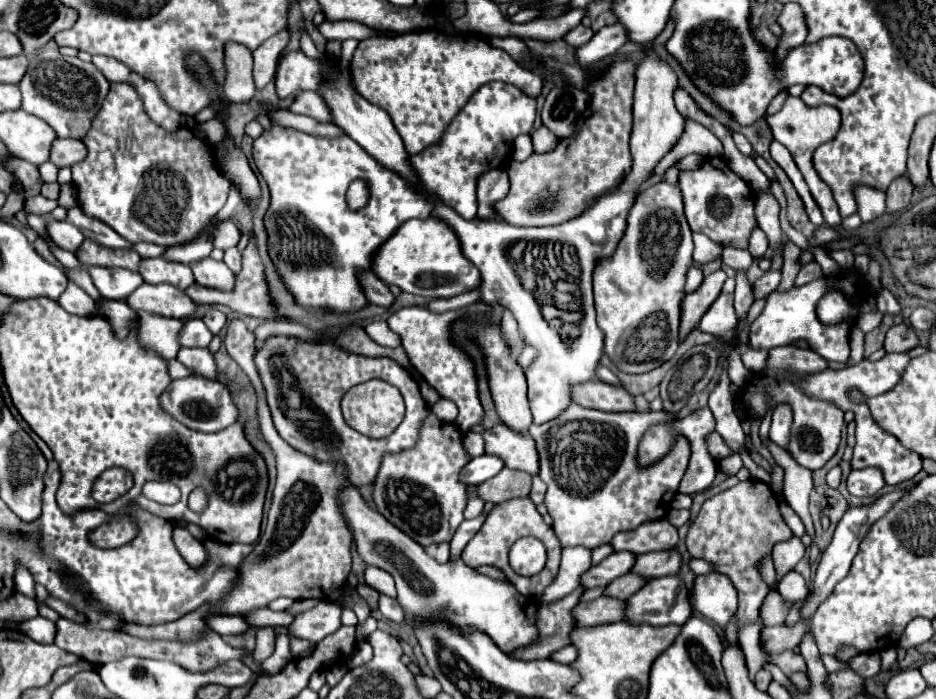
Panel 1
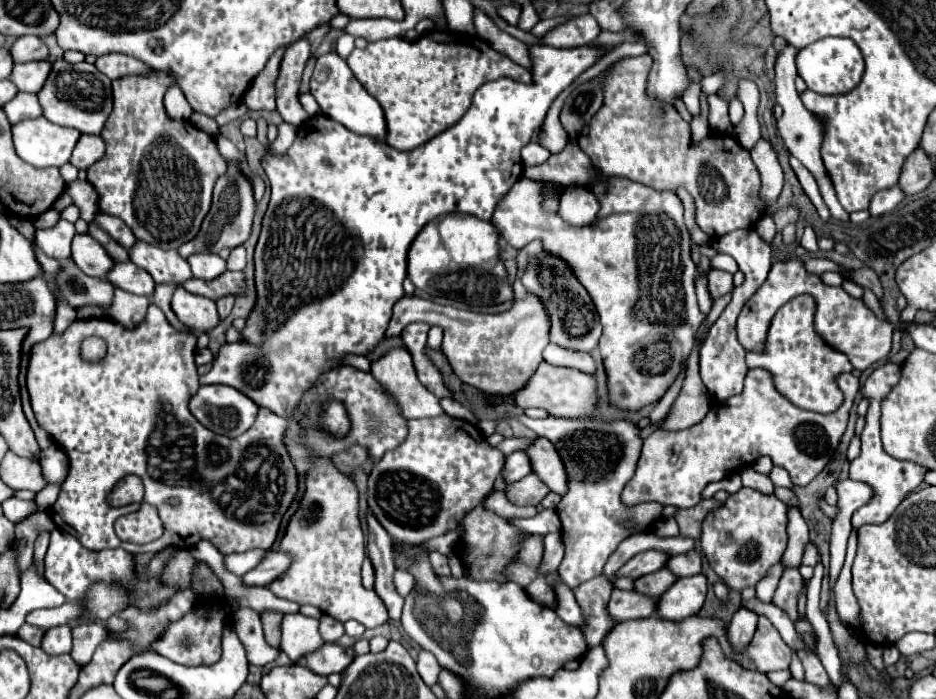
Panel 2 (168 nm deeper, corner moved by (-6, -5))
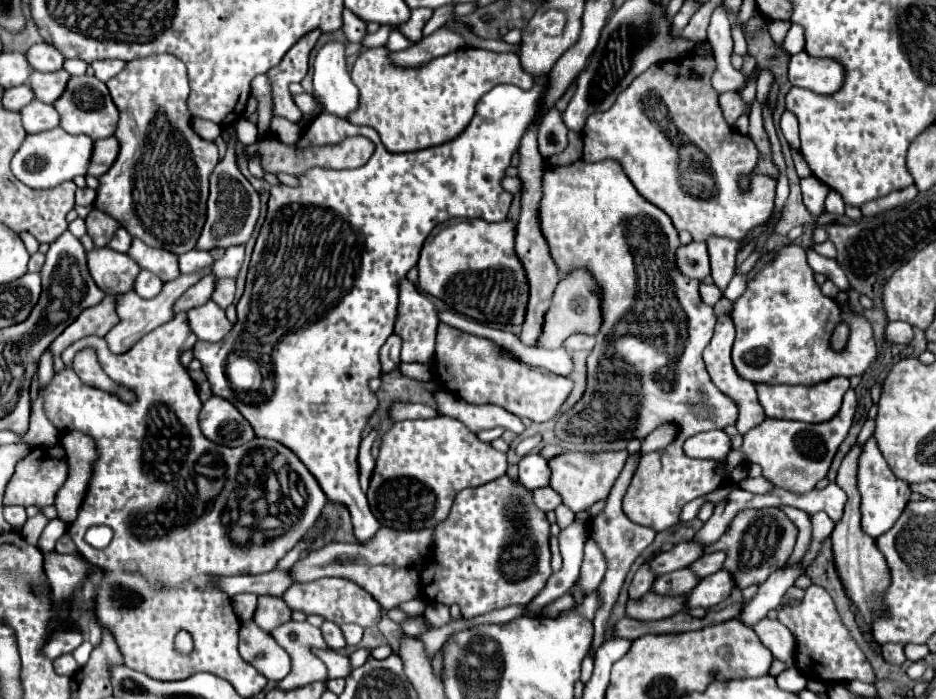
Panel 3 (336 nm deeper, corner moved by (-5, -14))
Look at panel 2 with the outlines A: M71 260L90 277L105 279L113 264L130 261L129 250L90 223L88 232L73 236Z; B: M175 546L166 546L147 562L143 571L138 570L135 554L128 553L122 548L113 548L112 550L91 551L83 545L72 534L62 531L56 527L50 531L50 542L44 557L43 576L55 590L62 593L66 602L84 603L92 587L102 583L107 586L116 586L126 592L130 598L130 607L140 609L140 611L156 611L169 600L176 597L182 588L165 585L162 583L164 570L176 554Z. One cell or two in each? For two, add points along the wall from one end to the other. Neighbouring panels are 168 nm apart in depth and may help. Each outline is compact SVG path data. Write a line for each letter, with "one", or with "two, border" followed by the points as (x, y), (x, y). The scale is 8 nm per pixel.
A: two, border (88, 231), (105, 249), (114, 263)
B: one

